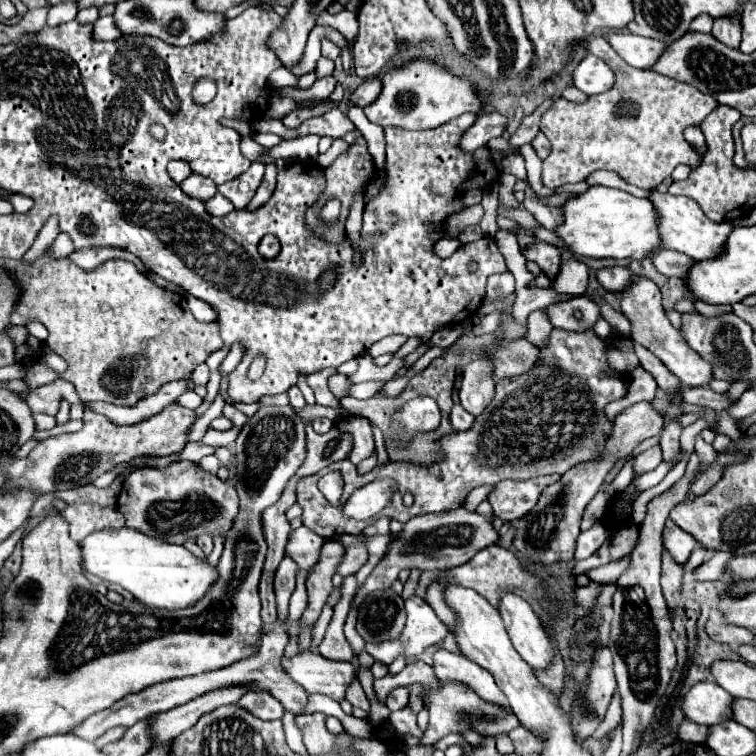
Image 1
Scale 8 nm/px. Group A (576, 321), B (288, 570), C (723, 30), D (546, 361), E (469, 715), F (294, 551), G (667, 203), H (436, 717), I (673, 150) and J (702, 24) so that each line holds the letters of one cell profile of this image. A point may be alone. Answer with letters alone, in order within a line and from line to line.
A
B
C
D
E H
F
G
I
J

